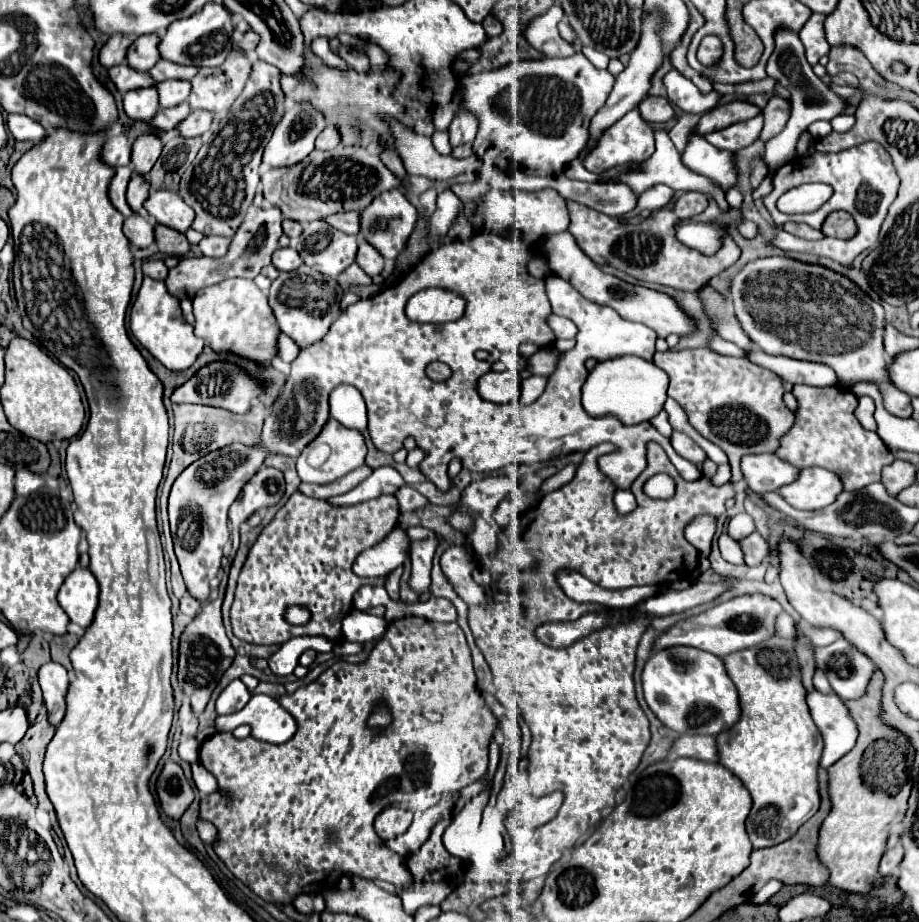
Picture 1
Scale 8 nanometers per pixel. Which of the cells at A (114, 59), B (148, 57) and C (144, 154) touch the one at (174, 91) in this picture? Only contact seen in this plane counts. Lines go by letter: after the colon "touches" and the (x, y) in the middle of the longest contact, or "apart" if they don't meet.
A: apart
B: apart
C: apart

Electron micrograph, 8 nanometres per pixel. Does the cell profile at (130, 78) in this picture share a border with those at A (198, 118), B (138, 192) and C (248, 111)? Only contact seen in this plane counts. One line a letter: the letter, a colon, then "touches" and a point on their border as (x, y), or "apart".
A: apart
B: apart
C: apart

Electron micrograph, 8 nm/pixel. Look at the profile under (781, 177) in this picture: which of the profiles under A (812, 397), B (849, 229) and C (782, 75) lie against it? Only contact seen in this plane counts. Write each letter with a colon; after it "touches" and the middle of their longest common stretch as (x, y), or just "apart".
A: apart
B: touches (853, 220)
C: touches (789, 159)

